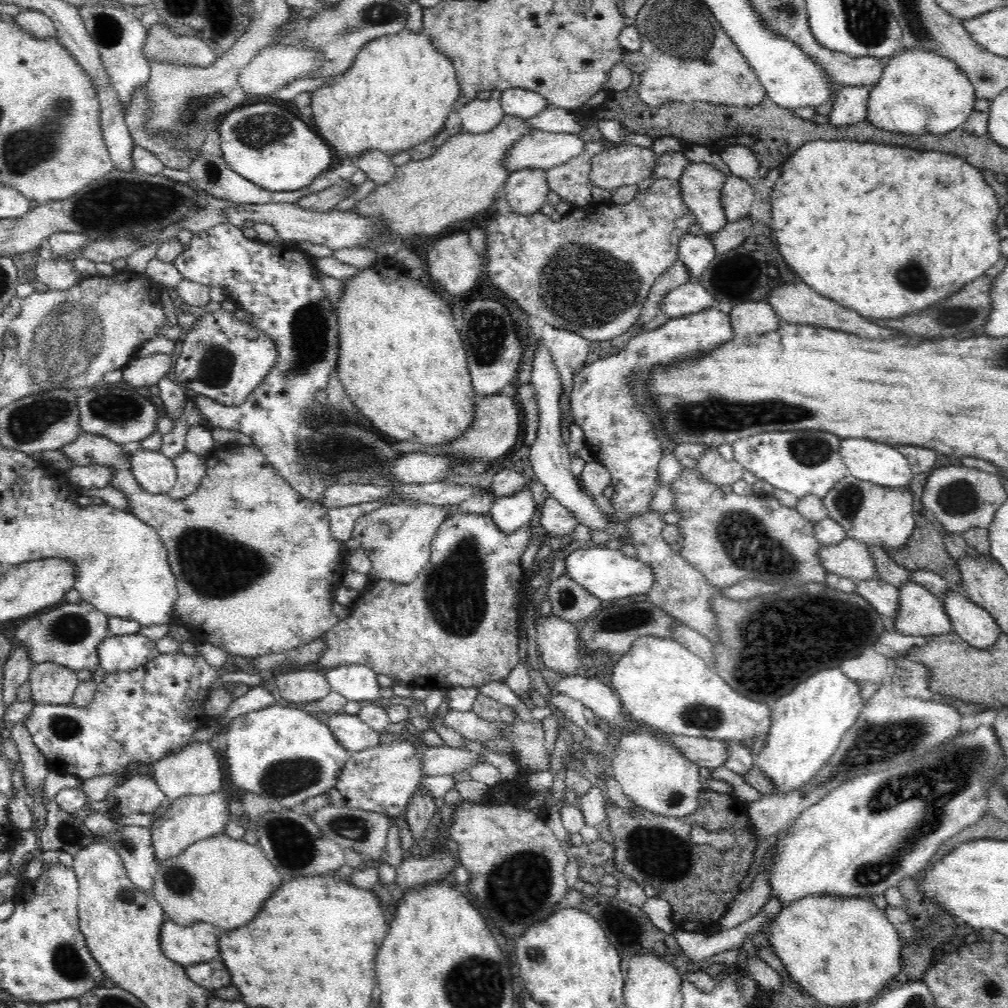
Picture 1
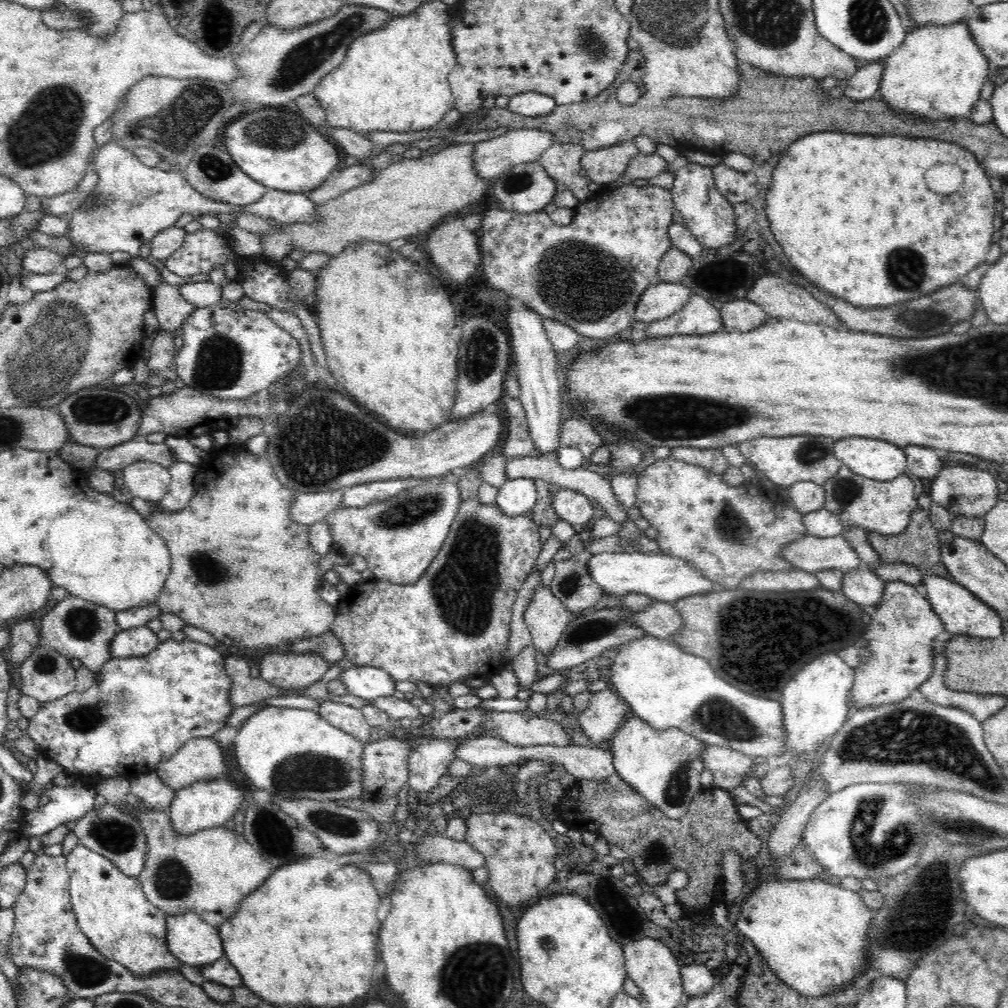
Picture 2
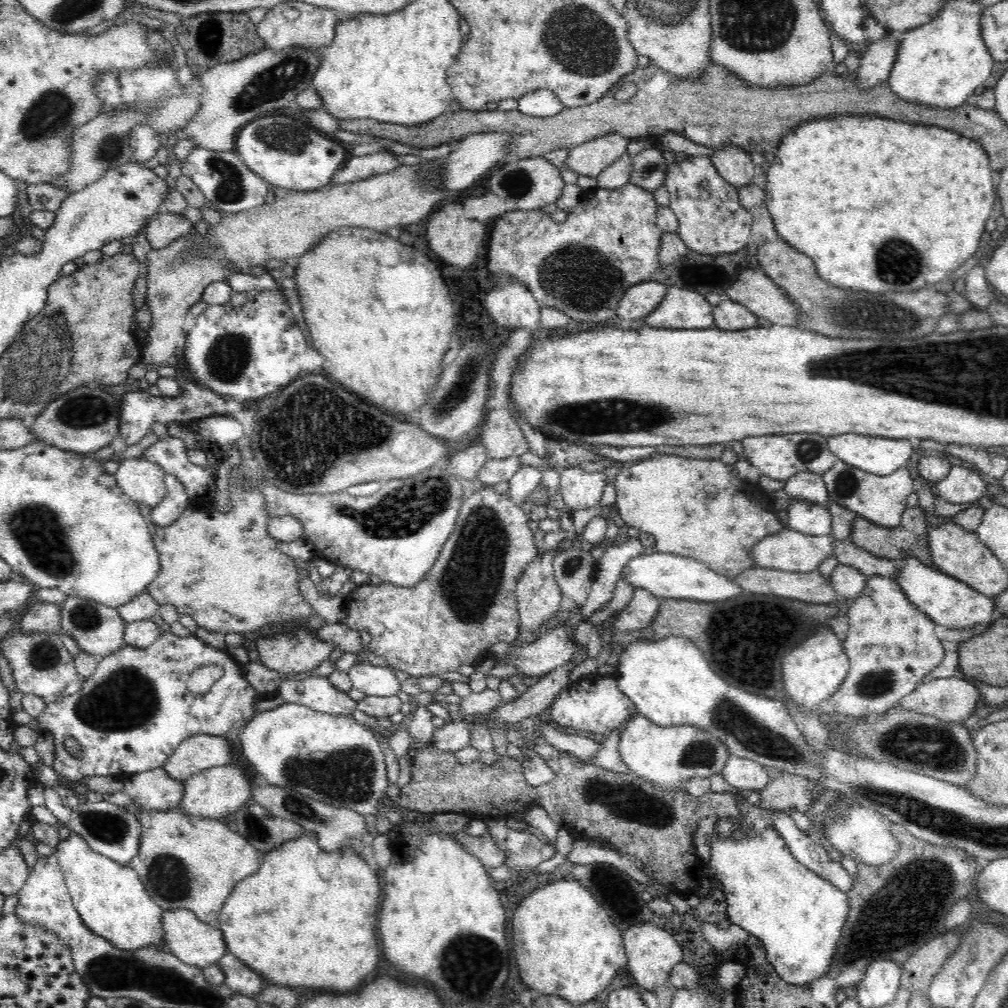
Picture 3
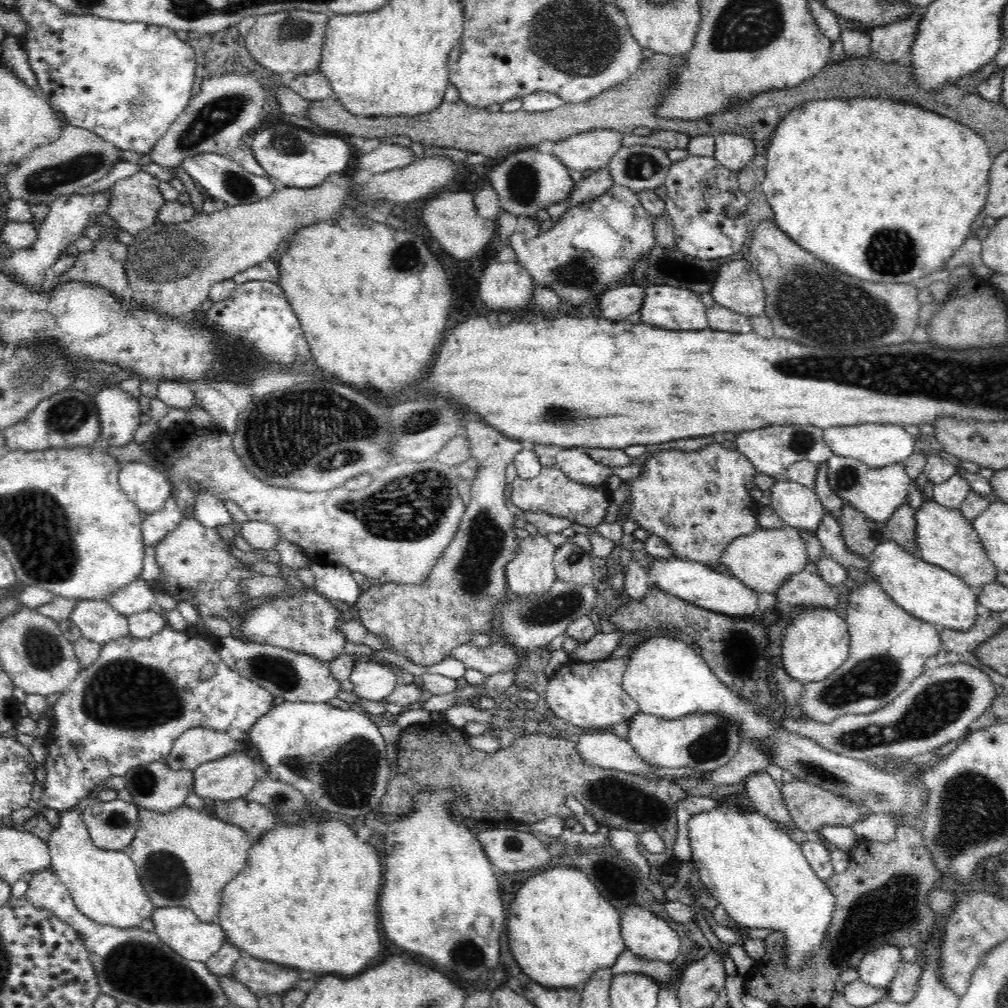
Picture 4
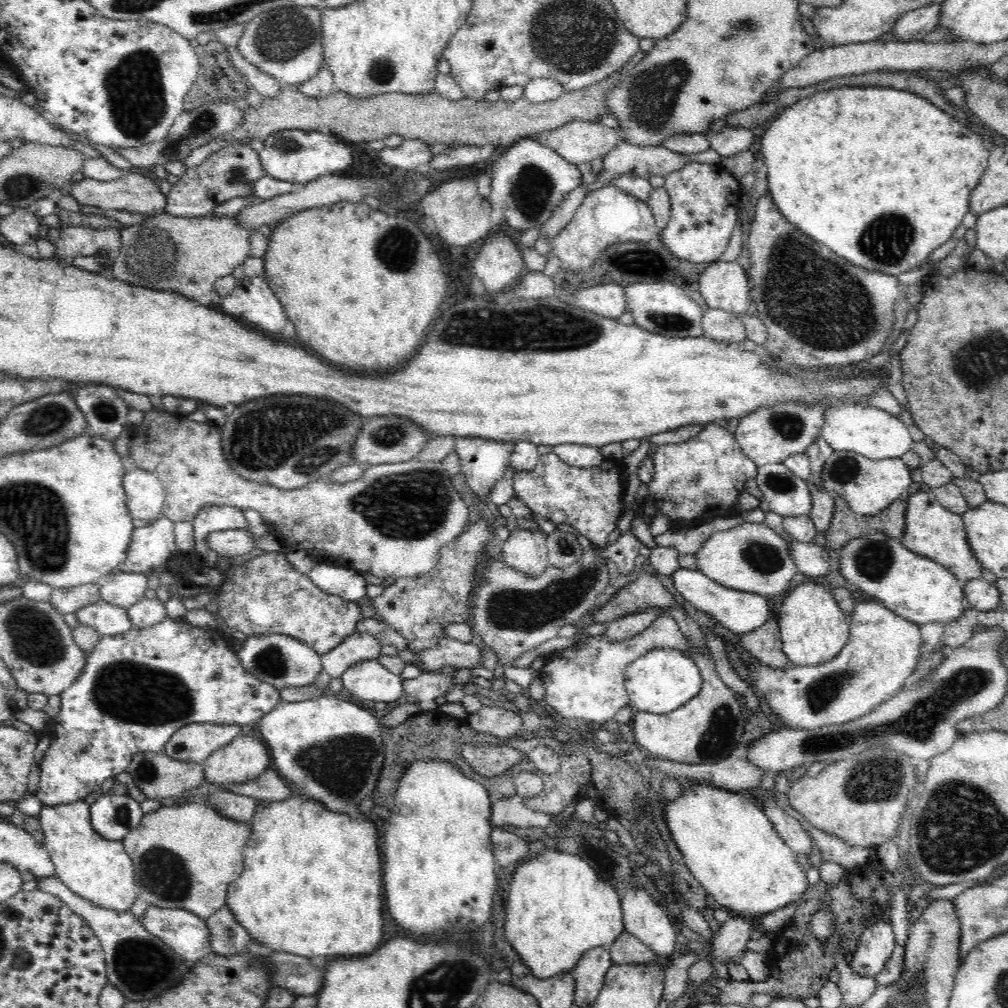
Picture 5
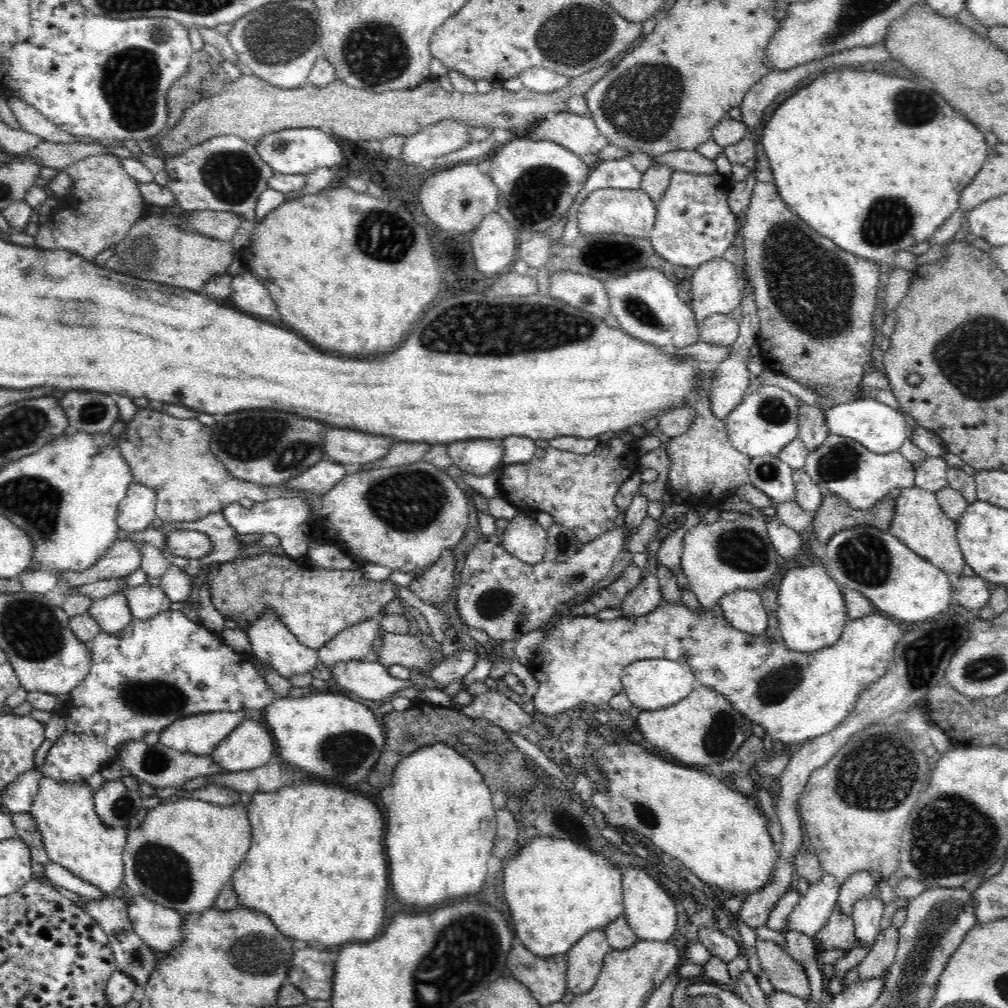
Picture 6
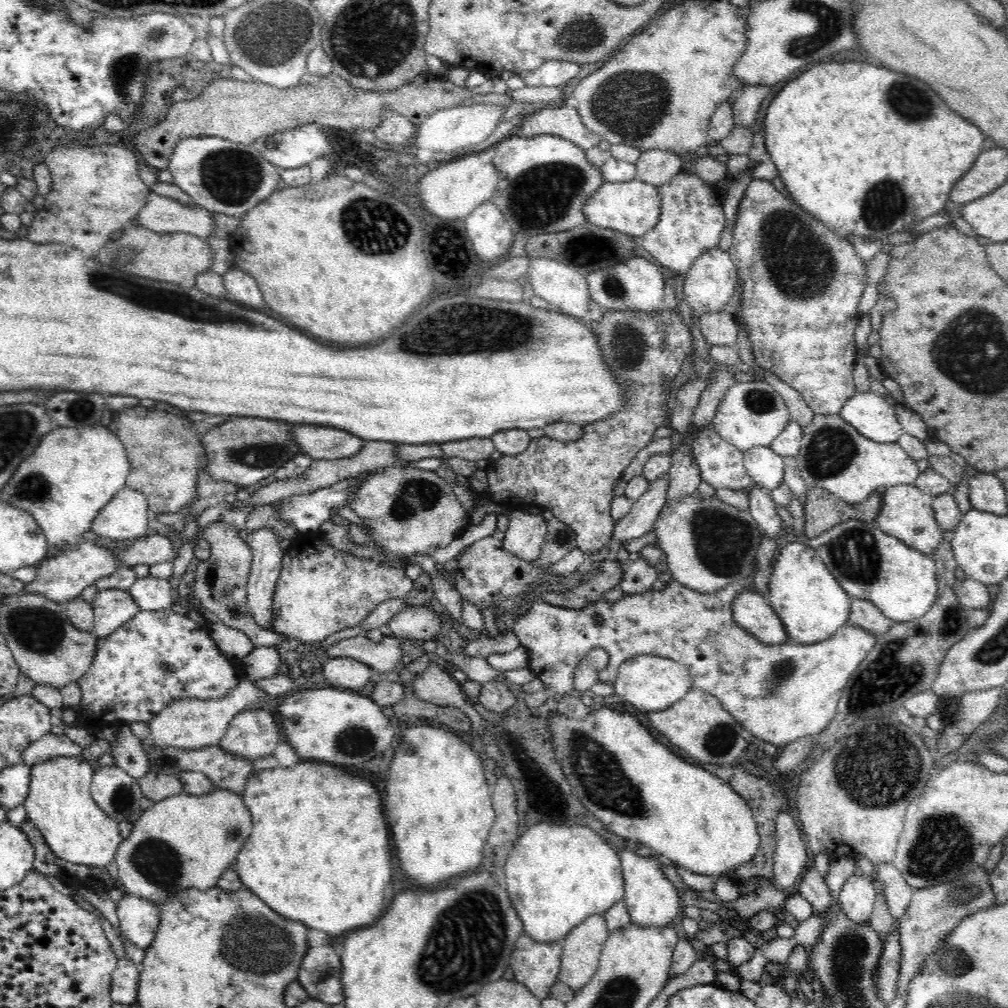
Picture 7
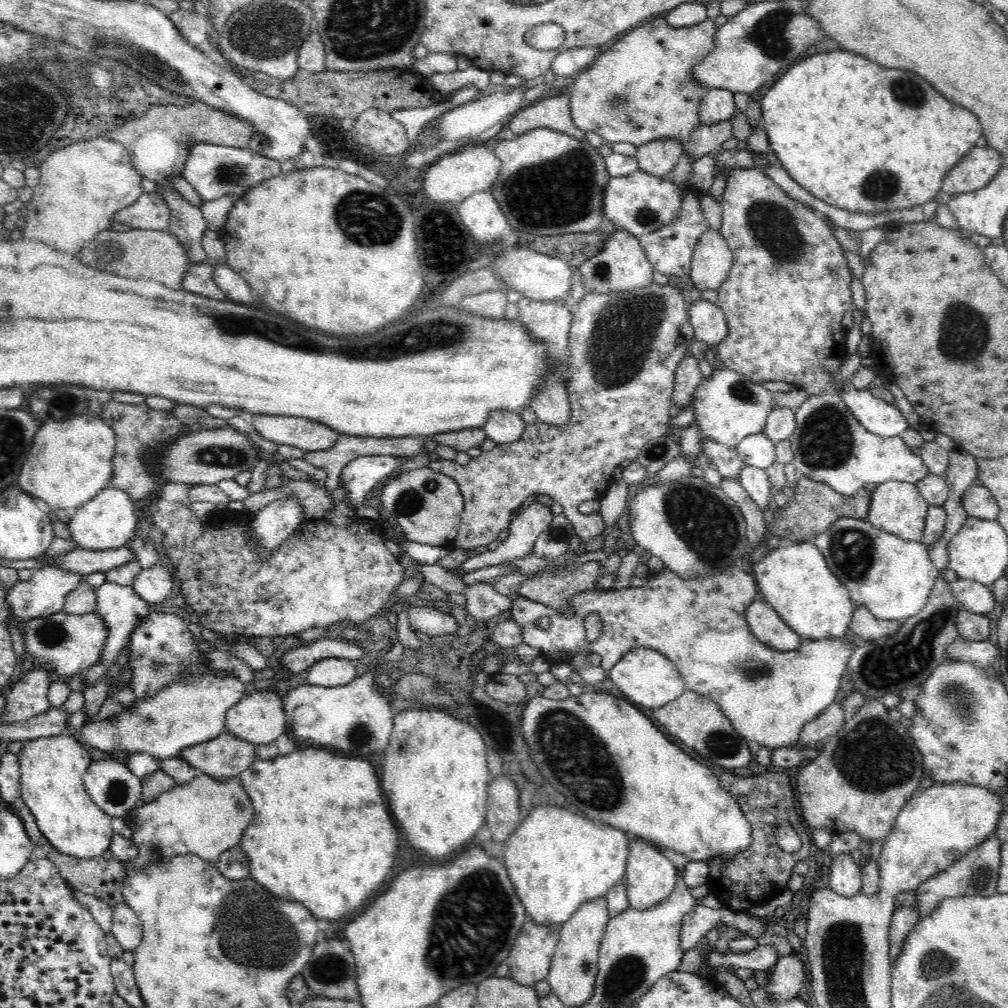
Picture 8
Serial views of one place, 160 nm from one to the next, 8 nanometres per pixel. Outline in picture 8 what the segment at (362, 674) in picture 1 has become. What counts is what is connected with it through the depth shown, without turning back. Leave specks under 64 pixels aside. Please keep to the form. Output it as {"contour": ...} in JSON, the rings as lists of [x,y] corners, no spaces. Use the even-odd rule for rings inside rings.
{"contour":[[[325,658],[310,666],[305,676],[306,684],[325,687],[344,686],[356,678],[356,664],[345,658]]]}

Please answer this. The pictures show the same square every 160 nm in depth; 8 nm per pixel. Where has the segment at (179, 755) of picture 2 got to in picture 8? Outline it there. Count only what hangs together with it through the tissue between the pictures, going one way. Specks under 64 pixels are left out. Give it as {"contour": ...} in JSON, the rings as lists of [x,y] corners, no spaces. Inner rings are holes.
{"contour":[[[213,672],[190,676],[164,686],[154,698],[136,700],[120,714],[105,721],[96,717],[78,728],[75,735],[88,747],[110,754],[116,750],[146,752],[159,761],[179,756],[188,746],[208,742],[225,732],[228,710],[248,693],[249,687],[237,677],[219,677]]]}

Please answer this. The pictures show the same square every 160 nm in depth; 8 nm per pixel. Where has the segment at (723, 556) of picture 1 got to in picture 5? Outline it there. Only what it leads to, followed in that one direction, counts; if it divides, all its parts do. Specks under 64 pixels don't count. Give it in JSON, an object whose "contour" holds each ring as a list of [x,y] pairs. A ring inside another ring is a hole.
{"contour":[[[722,423],[704,425],[702,433],[689,442],[658,446],[652,457],[654,465],[652,480],[647,482],[648,497],[641,504],[652,505],[658,515],[668,516],[671,526],[683,524],[686,528],[698,526],[720,516],[737,515],[736,501],[742,492],[745,492],[744,484],[756,477],[757,466],[742,452],[735,441],[735,436],[725,427]]]}

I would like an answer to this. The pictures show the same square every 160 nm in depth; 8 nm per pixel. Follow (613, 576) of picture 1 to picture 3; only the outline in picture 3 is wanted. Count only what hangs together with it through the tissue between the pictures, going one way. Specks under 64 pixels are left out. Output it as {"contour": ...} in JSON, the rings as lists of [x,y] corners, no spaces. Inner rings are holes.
{"contour":[[[655,552],[631,558],[621,570],[621,577],[634,588],[644,588],[660,598],[682,601],[724,602],[744,593],[741,586],[708,568],[707,564],[677,554]]]}

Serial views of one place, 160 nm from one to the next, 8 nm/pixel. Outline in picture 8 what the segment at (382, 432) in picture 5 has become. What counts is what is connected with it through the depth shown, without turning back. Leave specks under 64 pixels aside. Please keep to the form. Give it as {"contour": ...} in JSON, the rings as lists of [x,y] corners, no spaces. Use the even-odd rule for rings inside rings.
{"contour":[[[254,414],[252,425],[262,438],[276,446],[285,445],[305,452],[333,448],[341,438],[332,428],[300,416]]]}

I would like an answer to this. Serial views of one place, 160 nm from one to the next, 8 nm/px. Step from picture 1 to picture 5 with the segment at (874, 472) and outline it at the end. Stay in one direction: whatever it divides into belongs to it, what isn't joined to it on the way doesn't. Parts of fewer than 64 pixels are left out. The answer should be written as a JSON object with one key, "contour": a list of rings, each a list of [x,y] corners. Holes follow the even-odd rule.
{"contour":[[[850,403],[842,407],[826,408],[821,436],[833,450],[855,452],[872,460],[901,458],[908,450],[912,450],[913,443],[908,428],[898,417],[880,408]]]}

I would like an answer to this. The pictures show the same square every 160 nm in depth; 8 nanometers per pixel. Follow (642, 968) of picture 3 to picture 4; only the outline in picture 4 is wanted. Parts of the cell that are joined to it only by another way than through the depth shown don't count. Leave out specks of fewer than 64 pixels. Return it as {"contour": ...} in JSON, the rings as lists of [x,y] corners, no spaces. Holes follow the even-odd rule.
{"contour":[[[630,906],[621,918],[625,948],[642,960],[674,962],[680,952],[680,937],[663,919],[644,908]]]}

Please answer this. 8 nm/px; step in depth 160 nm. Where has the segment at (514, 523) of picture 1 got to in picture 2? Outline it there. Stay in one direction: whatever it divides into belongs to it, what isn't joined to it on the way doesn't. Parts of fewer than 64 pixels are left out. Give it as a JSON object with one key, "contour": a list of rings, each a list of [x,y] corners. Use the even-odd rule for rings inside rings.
{"contour":[[[532,478],[508,479],[499,488],[495,504],[506,517],[527,515],[536,507],[536,492]]]}

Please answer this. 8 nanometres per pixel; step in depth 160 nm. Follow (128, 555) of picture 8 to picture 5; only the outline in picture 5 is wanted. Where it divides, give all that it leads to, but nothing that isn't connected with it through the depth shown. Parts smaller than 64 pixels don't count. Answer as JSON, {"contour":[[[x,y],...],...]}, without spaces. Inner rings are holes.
{"contour":[[[226,529],[212,532],[208,536],[208,547],[214,551],[216,556],[238,556],[246,554],[254,547],[254,535],[250,529]]]}

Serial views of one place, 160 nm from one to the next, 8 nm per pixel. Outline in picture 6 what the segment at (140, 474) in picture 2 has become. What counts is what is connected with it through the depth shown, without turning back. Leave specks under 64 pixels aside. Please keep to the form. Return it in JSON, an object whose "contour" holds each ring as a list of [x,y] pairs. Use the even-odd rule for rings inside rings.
{"contour":[[[133,480],[129,484],[126,499],[118,508],[118,530],[126,530],[129,534],[143,531],[154,520],[156,506],[156,491]]]}

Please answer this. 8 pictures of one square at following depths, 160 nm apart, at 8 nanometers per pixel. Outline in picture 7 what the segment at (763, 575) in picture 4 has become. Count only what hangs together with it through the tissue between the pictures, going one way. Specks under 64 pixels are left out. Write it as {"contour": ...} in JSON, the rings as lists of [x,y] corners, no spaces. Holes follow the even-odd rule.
{"contour":[[[697,493],[680,503],[665,504],[654,522],[654,532],[673,580],[701,593],[722,590],[748,578],[756,568],[762,540],[759,524],[749,511],[738,511],[716,496],[702,498]]]}

